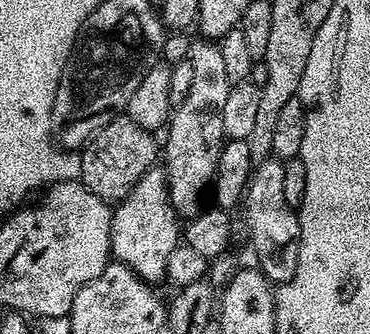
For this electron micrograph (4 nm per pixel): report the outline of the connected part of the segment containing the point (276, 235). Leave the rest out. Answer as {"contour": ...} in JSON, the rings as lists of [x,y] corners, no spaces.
{"contour":[[[270,158],[255,165],[248,181],[248,191],[242,201],[248,216],[250,238],[259,266],[264,276],[274,284],[288,283],[297,269],[300,249],[300,217],[297,209],[286,202],[285,161]]]}

